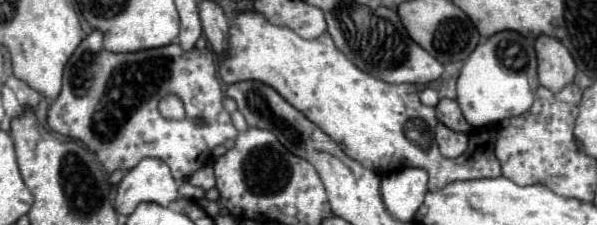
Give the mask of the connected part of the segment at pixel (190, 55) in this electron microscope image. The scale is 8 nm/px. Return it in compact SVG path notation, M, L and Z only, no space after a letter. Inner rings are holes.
M173 43L159 49L147 49L137 53L101 51L101 55L93 59L93 65L87 65L85 61L85 67L93 67L93 69L65 71L63 89L55 99L55 103L49 107L47 125L59 135L83 141L91 151L97 153L107 173L113 173L115 169L129 171L143 157L155 157L169 165L175 181L185 181L189 175L193 175L197 169L201 169L207 163L211 151L217 145L223 145L227 139L237 137L237 129L231 123L231 115L223 107L223 89L217 79L215 55L211 49L181 51L181 47ZM167 93L175 93L183 99L187 111L187 117L183 121L167 121L159 115L157 103Z

